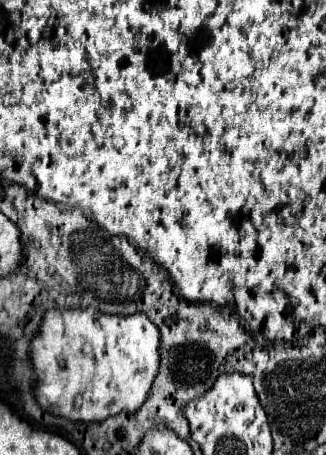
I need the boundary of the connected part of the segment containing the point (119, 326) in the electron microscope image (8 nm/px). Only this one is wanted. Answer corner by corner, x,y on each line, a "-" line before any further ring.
53,309
45,313
41,333
33,339
31,357
35,367
37,401
45,411
69,421
105,421
119,413
135,415
149,397
161,363
159,329
143,315
103,315
93,309

